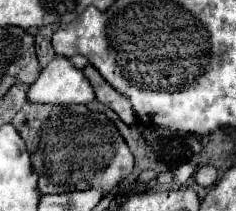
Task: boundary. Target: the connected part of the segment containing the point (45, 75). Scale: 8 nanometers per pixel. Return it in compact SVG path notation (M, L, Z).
M55 58L41 70L39 78L29 86L27 100L35 104L89 104L95 100L93 88L67 58Z

